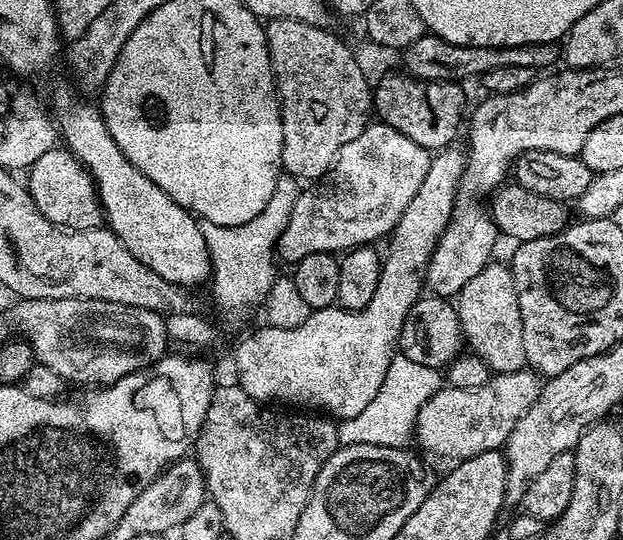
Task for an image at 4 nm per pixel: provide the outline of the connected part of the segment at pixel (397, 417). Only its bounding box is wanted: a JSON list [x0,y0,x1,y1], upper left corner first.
[338,356,444,447]

